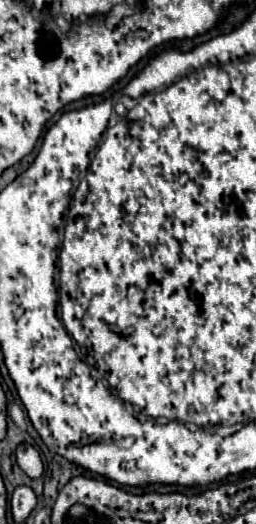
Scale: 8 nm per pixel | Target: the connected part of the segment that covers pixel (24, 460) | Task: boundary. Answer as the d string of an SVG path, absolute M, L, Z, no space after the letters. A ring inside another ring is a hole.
M21 444L17 448L17 464L29 478L39 478L43 474L41 456L31 444Z

